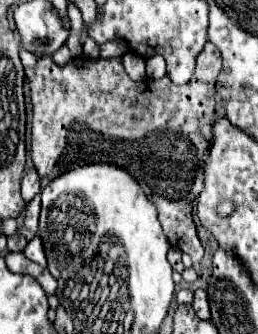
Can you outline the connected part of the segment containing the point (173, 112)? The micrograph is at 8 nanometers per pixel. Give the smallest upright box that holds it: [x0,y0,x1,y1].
[25,42,221,264]

